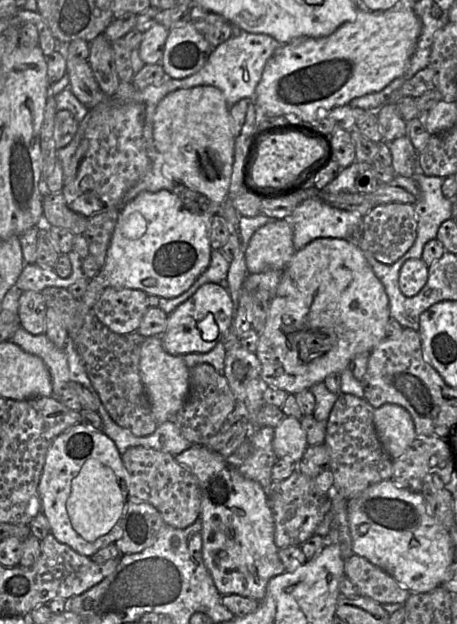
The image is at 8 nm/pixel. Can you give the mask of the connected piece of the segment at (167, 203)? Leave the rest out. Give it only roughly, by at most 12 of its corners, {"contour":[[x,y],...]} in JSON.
{"contour":[[170,190],[119,210],[105,263],[107,287],[175,298],[210,264],[211,213]]}

